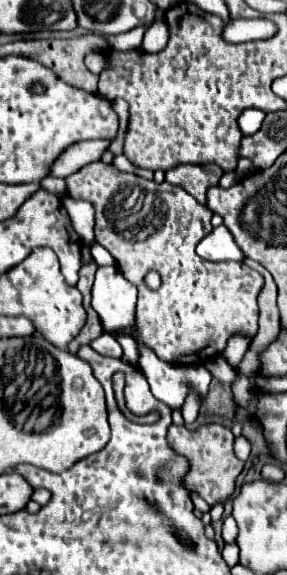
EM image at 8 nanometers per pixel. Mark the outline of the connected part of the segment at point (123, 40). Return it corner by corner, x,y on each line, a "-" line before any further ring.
140,26
119,35
99,34
99,36
108,43
110,48
126,51
141,46
145,30
144,26

